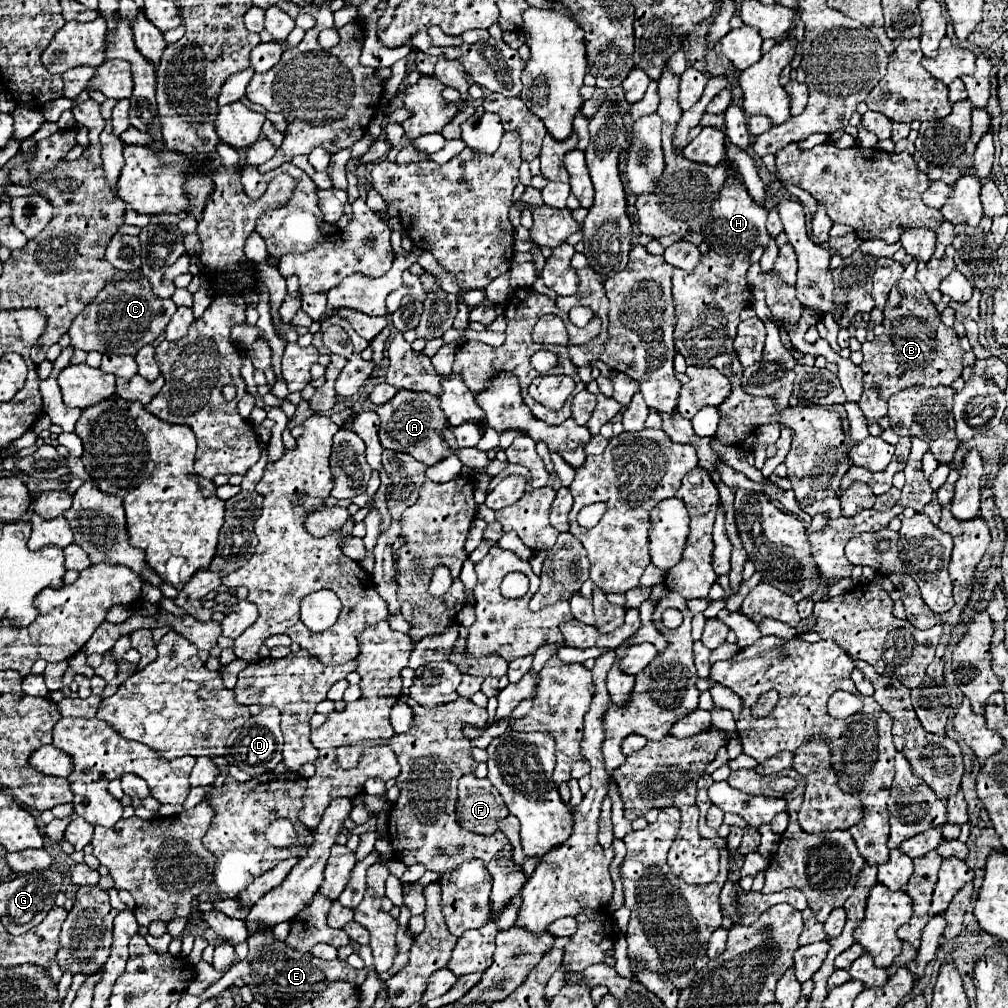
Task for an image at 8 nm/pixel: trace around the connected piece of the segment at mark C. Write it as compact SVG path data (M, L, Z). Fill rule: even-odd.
M146 277L138 281L112 281L80 311L80 315L72 321L68 335L74 349L136 355L138 349L152 343L164 331L174 311L176 305L172 299L156 299L152 295Z

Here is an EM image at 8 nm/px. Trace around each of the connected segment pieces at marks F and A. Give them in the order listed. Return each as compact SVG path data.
M468 773L468 781L472 781L472 789L458 785L458 825L470 833L492 835L508 815L508 809L488 779L478 779L474 773Z
M398 389L396 397L392 397L392 401L388 401L388 405L378 405L376 413L380 417L380 443L384 449L392 449L392 451L400 451L400 453L408 453L412 455L416 461L424 463L424 465L436 465L438 461L442 461L444 457L448 457L450 453L450 445L444 439L444 429L448 429L448 419L444 417L442 409L440 409L440 397L432 397L430 393L412 393L408 389Z

